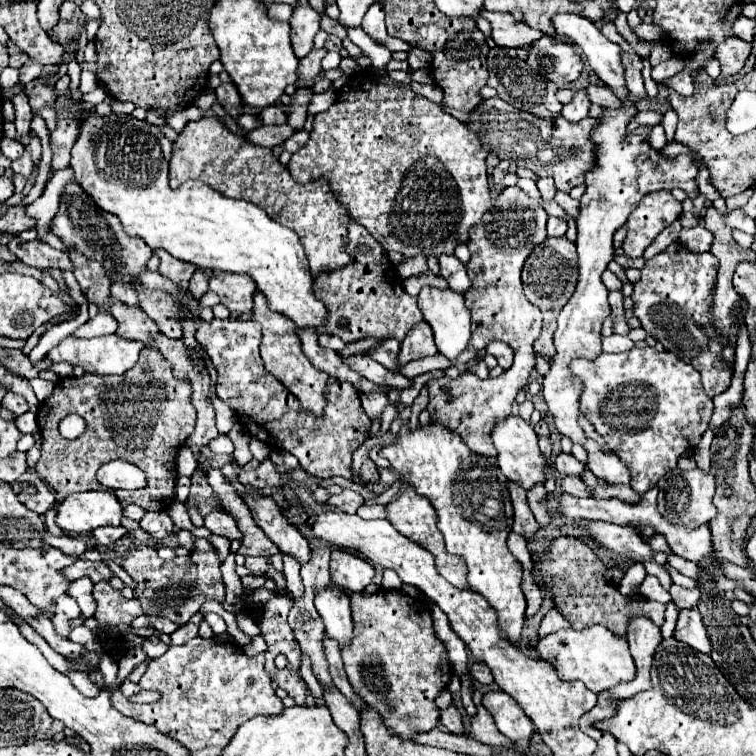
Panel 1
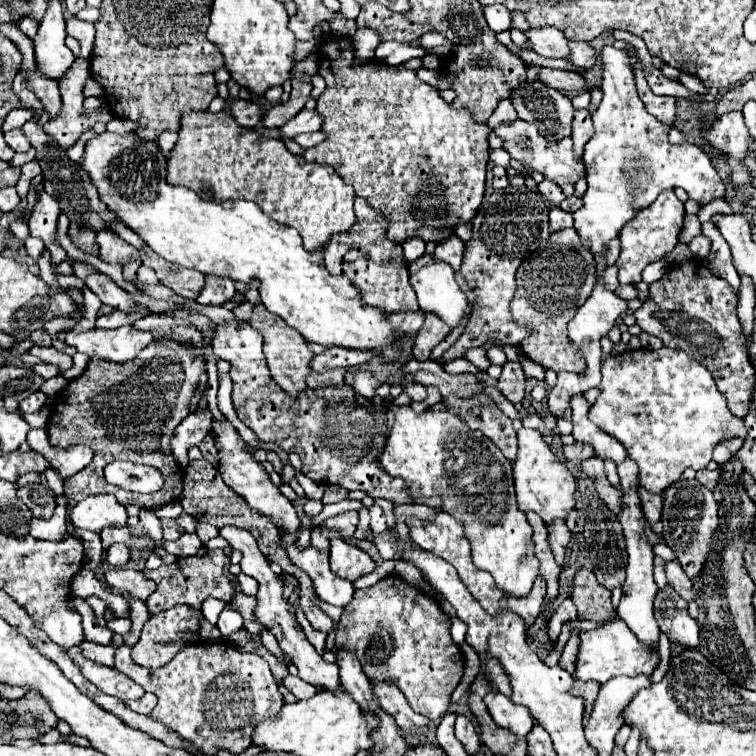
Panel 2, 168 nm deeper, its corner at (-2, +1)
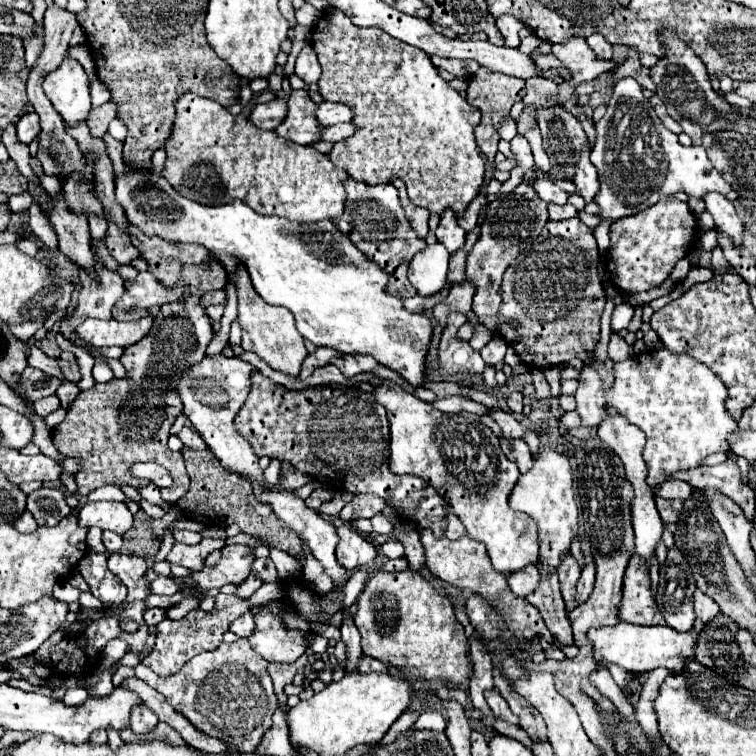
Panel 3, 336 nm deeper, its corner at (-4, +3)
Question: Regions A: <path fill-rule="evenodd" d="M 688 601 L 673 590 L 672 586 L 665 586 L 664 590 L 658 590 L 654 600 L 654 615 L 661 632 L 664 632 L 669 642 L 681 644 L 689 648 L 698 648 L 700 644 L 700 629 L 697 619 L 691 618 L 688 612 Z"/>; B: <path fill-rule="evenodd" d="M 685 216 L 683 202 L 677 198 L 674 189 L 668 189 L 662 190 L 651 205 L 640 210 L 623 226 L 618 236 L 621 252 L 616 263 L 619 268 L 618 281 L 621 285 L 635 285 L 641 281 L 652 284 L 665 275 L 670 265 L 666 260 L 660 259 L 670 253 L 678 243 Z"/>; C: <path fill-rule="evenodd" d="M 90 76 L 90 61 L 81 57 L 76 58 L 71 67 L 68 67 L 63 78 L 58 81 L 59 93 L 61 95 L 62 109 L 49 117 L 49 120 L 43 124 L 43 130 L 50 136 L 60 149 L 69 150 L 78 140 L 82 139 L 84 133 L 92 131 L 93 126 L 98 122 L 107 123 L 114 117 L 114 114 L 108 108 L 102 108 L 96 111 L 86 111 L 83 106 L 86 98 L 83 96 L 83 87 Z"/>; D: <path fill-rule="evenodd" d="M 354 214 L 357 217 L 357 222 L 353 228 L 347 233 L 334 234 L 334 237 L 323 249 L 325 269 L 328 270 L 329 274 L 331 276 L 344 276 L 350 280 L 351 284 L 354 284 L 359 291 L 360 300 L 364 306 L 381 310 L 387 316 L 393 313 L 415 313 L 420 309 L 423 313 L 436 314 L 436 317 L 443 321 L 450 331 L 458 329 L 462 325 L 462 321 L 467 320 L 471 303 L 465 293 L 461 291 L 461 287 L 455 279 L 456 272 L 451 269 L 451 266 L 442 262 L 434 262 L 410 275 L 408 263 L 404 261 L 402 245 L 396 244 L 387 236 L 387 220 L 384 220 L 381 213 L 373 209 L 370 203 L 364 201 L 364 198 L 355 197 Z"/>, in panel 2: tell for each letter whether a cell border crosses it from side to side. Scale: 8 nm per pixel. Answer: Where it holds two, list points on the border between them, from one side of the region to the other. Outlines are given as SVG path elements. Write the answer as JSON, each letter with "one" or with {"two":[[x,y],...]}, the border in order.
{"A":"one","B":{"two":[[660,260],[649,263],[641,271],[642,280]]},"C":"one","D":{"two":[[410,275],[409,283],[414,290],[417,304],[420,308]]}}

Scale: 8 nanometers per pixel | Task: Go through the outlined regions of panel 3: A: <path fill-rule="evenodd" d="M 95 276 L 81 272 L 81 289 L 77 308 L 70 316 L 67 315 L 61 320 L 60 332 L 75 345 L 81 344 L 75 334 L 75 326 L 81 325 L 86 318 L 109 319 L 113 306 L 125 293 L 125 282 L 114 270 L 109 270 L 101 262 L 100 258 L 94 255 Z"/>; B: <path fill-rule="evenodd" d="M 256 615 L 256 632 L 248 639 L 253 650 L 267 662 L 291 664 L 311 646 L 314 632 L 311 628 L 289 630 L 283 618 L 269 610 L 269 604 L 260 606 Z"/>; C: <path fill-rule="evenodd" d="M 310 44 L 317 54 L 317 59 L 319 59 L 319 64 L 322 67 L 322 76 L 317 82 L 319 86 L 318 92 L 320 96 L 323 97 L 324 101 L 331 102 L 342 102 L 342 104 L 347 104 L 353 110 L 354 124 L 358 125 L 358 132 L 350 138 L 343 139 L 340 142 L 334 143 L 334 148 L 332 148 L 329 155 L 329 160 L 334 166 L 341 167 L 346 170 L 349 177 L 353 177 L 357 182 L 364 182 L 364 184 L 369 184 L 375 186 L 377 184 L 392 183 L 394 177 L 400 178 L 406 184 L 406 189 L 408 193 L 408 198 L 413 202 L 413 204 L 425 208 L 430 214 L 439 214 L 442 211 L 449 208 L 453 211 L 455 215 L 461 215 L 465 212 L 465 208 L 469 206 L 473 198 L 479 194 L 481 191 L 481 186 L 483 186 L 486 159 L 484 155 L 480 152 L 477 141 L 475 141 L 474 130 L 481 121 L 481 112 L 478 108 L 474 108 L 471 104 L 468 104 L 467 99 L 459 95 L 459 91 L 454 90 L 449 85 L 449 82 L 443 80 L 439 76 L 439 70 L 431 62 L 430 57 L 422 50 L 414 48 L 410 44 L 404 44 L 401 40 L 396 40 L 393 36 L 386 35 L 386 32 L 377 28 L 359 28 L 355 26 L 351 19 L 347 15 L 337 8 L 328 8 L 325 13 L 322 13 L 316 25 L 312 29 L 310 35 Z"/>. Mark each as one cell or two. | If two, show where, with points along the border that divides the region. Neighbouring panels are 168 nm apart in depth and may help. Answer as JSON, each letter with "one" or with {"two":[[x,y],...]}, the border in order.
{"A":"one","B":"one","C":"one"}

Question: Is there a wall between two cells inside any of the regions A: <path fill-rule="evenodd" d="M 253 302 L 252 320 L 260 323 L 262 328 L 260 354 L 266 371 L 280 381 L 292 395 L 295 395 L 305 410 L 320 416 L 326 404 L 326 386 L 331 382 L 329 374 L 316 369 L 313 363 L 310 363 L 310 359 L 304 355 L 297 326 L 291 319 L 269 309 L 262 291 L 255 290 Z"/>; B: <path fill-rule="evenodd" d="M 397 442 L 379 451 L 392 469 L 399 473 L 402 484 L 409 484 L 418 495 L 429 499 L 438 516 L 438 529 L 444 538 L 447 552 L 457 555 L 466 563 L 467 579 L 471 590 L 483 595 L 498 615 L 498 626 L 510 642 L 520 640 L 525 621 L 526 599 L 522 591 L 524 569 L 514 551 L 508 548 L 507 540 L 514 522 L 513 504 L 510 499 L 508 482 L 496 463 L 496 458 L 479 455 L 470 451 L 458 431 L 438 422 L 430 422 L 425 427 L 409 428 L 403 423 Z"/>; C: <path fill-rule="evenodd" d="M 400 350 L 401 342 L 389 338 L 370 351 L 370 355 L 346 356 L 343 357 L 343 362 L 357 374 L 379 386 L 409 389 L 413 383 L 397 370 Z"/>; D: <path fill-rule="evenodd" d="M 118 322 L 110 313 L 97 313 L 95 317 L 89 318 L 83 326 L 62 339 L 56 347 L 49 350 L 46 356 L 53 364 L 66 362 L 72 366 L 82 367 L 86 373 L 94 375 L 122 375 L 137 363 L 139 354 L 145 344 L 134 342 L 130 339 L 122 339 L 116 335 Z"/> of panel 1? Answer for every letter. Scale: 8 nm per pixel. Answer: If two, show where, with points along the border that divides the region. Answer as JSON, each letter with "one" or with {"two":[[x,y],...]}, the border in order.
{"A":"one","B":"one","C":{"two":[[370,355],[386,368],[397,370]]},"D":{"two":[[115,334],[92,336],[90,338],[72,336]]}}

